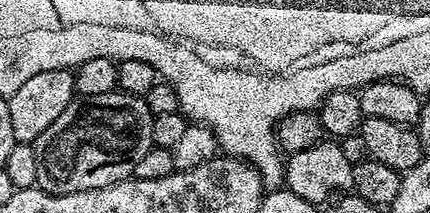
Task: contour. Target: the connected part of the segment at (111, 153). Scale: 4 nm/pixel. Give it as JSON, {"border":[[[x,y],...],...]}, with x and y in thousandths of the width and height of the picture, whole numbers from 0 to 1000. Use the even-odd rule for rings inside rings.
{"border":[[[267,432],[163,479],[158,507],[149,507],[149,526],[140,526],[140,545],[130,545],[130,563],[121,563],[121,582],[112,582],[74,671],[84,714],[84,873],[114,911],[165,911],[286,854],[309,822],[316,765],[360,700],[356,577],[358,540],[349,531],[337,455]]]}

